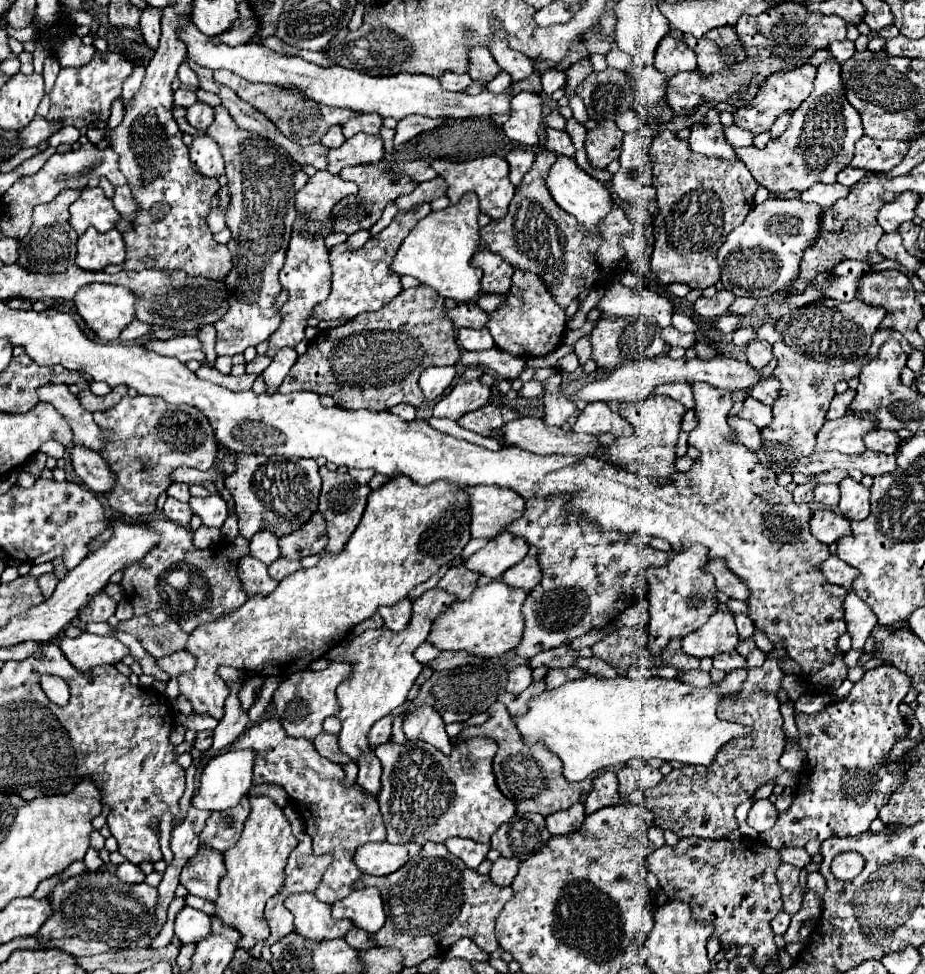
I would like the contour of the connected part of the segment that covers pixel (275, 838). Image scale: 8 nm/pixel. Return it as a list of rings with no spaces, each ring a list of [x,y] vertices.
[[[250,796],[250,804],[252,804],[252,812],[244,824],[238,844],[224,852],[224,862],[226,862],[228,872],[220,880],[220,896],[216,898],[216,916],[242,932],[240,948],[244,948],[244,950],[250,950],[256,942],[268,938],[270,928],[264,920],[264,906],[266,906],[266,900],[270,900],[276,892],[282,890],[282,872],[284,872],[288,854],[298,844],[298,838],[292,834],[292,826],[288,822],[288,818],[284,816],[282,808],[270,796]]]

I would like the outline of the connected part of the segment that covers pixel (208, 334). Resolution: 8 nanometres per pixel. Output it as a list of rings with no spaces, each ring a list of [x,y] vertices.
[[[206,326],[198,332],[198,338],[202,340],[202,348],[206,348],[206,356],[210,356],[210,360],[216,360],[216,352],[214,352],[214,342],[216,342],[216,330],[214,326]]]

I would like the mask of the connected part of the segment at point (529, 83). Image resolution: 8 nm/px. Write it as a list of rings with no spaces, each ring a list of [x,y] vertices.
[[[532,74],[530,78],[526,78],[526,80],[522,80],[522,82],[518,82],[518,84],[514,84],[514,94],[518,94],[518,92],[522,92],[522,90],[530,90],[530,92],[536,92],[536,94],[540,94],[542,92],[542,84],[540,84],[540,76],[538,74]]]

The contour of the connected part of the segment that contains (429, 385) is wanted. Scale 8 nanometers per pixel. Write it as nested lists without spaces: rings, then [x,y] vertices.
[[[432,366],[420,376],[420,388],[428,402],[440,398],[454,380],[454,366]]]

